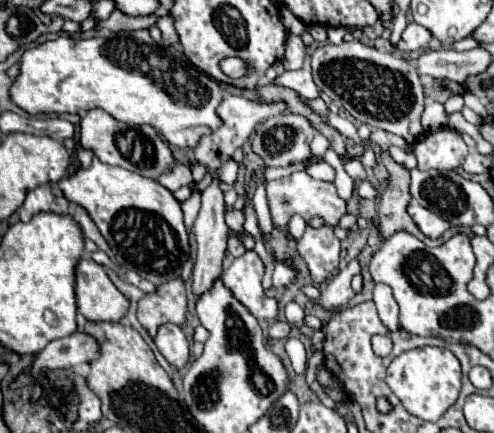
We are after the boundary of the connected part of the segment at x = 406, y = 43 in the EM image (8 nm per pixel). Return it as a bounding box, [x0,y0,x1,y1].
[399,22,431,52]

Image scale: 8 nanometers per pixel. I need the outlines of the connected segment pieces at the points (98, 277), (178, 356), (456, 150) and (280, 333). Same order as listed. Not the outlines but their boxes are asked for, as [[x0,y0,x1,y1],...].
[[75,260,129,322],[155,324,189,368],[411,128,469,170],[269,322,291,338]]

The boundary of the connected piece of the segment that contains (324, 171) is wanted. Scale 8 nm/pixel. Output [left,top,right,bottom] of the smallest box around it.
[305,160,335,182]

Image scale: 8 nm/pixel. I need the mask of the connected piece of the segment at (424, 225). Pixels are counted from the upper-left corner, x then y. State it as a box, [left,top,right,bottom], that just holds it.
[407,202,449,240]

